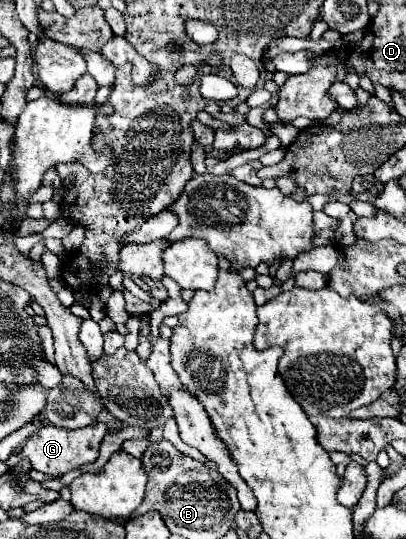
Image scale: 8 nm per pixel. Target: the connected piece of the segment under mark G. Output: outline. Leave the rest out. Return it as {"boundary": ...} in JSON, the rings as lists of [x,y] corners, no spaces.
{"boundary":[[[93,423],[89,427],[83,429],[75,429],[75,431],[65,431],[53,425],[45,425],[39,427],[27,441],[27,445],[23,447],[23,455],[31,461],[33,469],[41,469],[47,475],[65,475],[67,471],[73,469],[81,469],[83,465],[95,463],[99,457],[99,445],[105,437],[107,429],[103,427],[103,423]]]}

